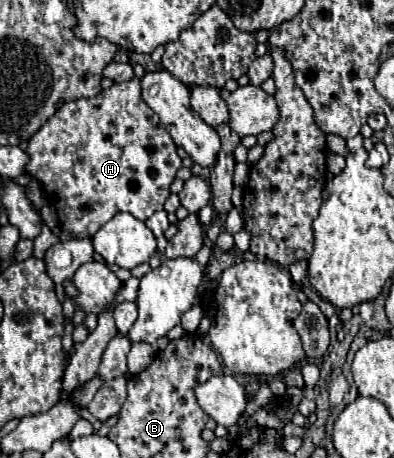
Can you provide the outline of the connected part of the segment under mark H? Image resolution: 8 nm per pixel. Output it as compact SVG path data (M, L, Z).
M139 78L113 84L95 98L79 98L59 106L41 130L29 138L27 156L29 162L25 170L43 184L45 198L55 208L61 230L73 240L91 238L117 212L129 212L137 220L147 220L163 208L163 202L169 196L169 184L181 168L175 142L161 126L159 116L155 116L141 98Z

